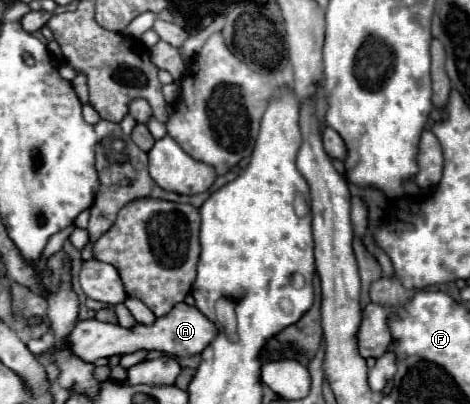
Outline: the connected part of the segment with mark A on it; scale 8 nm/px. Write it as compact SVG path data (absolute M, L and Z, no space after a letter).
M177 304L171 314L157 318L155 324L143 326L137 324L133 330L121 328L119 324L107 324L99 320L81 320L75 324L75 328L69 332L65 344L71 348L73 356L81 358L83 362L95 362L99 358L111 358L111 356L123 356L137 350L159 350L167 356L177 358L191 358L195 354L201 354L217 336L217 326L203 316L195 306Z

